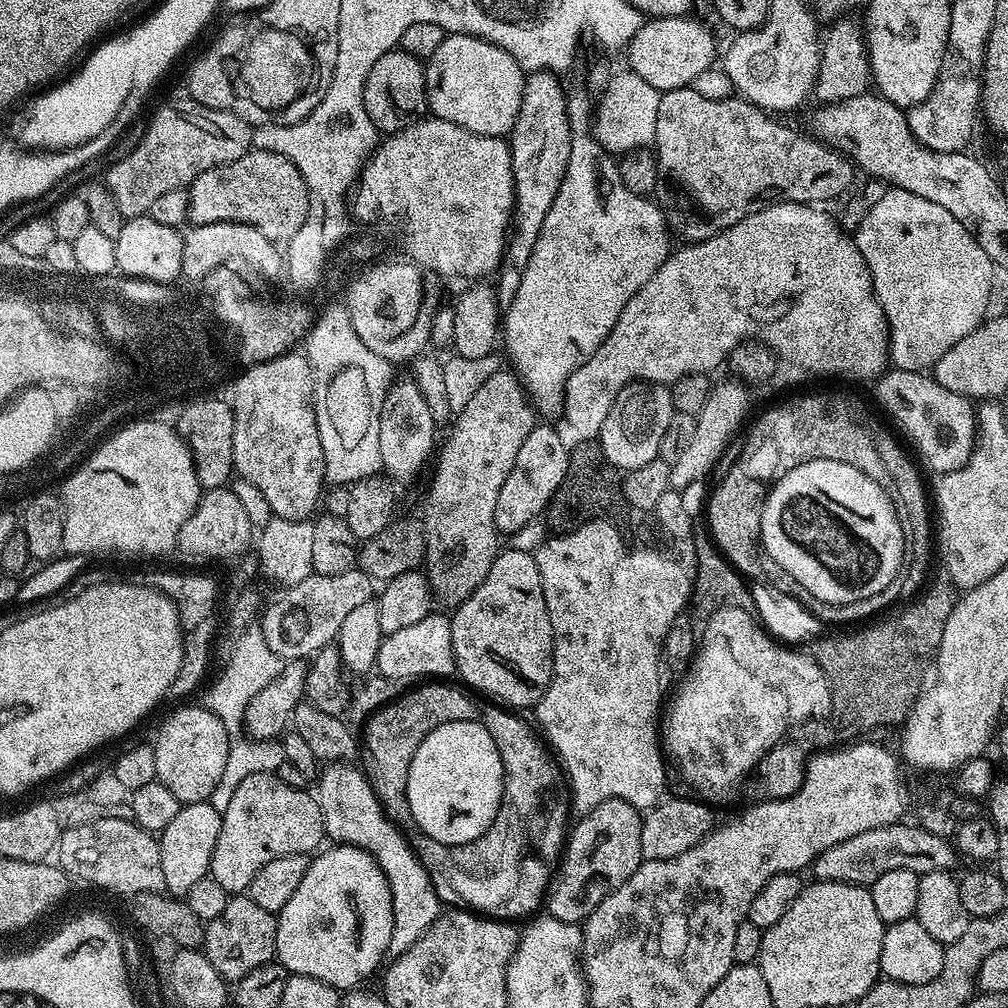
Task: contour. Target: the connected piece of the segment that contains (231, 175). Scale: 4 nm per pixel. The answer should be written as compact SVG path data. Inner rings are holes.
M261 148L250 150L234 162L226 162L217 168L206 170L190 185L190 206L188 220L193 225L210 222L242 222L262 230L266 238L274 242L287 242L291 236L298 234L308 217L308 186L298 166L290 158L277 152L267 152Z

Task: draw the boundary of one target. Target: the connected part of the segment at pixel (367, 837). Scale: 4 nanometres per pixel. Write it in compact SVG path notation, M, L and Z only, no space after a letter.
M352 762L329 765L328 784L318 791L320 809L324 819L324 834L336 844L349 844L366 850L378 862L390 886L394 930L390 934L389 953L397 957L410 950L428 930L442 911L442 901L432 885L424 864L412 849L409 837L396 827L380 805L372 784L359 767Z

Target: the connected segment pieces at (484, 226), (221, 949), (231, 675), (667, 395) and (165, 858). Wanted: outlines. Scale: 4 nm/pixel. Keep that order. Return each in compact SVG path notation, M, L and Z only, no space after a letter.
M425 118L419 124L404 128L401 132L393 132L385 140L388 141L385 144L383 141L377 147L368 163L360 170L360 179L350 200L351 215L355 219L357 216L364 224L380 224L382 231L397 236L405 254L408 255L405 257L429 273L437 272L440 276L472 276L468 278L488 278L488 275L491 277L499 269L500 261L504 259L504 249L508 247L510 225L513 223L516 207L516 186L512 177L512 150L509 141L502 136L474 134L462 126L454 126L454 122L435 118Z
M247 894L233 895L226 910L218 918L207 921L202 951L224 980L235 982L246 978L250 970L258 970L258 966L276 960L276 916L262 910Z
M260 634L246 637L244 644L238 645L233 650L232 661L229 662L228 669L209 686L208 700L206 700L206 707L223 724L228 725L229 737L236 738L240 728L242 732L242 725L245 723L252 699L266 686L270 686L270 682L274 682L274 678L278 678L284 665L285 661L270 650L270 646L265 643L264 637Z
M647 382L627 384L618 398L614 398L614 406L610 406L606 422L602 422L598 437L600 448L618 470L646 466L646 462L660 455L662 434L666 434L666 426L670 426L673 411L672 393L665 385Z
M211 802L203 804L185 804L170 821L170 826L159 833L158 843L162 854L162 878L164 887L177 898L187 897L188 891L203 876L212 870L214 846L218 842L218 834L222 830L222 813L214 810Z

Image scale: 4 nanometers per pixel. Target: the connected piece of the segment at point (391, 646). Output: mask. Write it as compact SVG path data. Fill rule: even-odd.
M433 614L422 618L414 626L394 630L380 643L375 671L386 678L402 678L409 682L418 678L448 678L456 672L454 642L452 641L452 622L447 615Z

